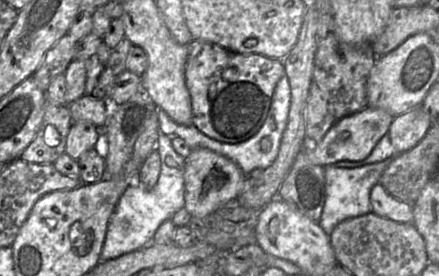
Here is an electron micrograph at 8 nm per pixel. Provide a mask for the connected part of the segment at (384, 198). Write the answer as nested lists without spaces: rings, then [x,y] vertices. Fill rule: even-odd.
[[[381,184],[371,189],[370,201],[373,213],[399,223],[413,223],[413,205],[393,197]]]

